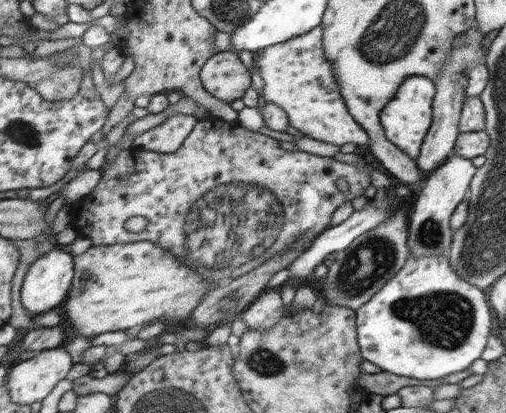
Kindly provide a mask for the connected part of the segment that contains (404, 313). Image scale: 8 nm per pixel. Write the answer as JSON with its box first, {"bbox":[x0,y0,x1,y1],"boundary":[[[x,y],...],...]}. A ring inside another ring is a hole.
{"bbox":[357,254,490,379],"boundary":[[[442,254],[439,256],[425,255],[425,256],[410,256],[404,267],[396,273],[396,277],[393,277],[384,287],[368,301],[360,309],[357,309],[357,335],[359,336],[359,344],[361,351],[366,360],[379,365],[383,371],[389,371],[390,373],[401,375],[404,377],[413,377],[414,379],[442,379],[442,377],[448,377],[452,373],[460,373],[464,369],[468,369],[478,357],[480,357],[480,351],[484,349],[488,331],[490,331],[490,309],[486,305],[486,297],[484,293],[480,291],[474,284],[465,280],[451,262],[448,254]]]}

